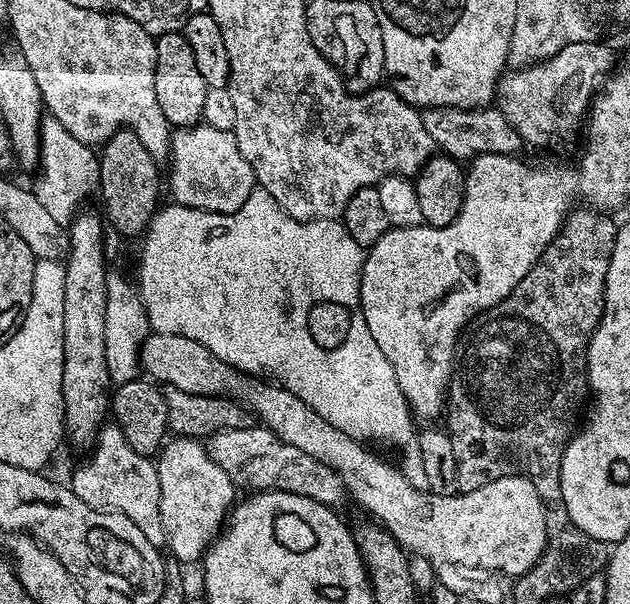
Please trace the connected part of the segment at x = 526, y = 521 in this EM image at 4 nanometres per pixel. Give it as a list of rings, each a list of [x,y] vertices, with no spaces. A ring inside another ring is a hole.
[[[148,334],[139,353],[140,368],[154,382],[167,387],[176,387],[185,393],[194,395],[218,395],[234,399],[242,403],[252,416],[255,415],[262,426],[268,427],[278,439],[289,445],[297,445],[301,453],[313,457],[317,463],[330,467],[346,488],[365,510],[376,515],[378,522],[388,533],[399,542],[399,546],[408,552],[420,555],[431,563],[452,563],[455,567],[476,567],[482,573],[498,573],[518,577],[525,574],[541,557],[547,544],[547,526],[545,525],[545,509],[541,505],[541,497],[537,497],[537,489],[533,489],[533,481],[523,475],[502,475],[500,479],[489,481],[489,485],[481,485],[472,491],[464,491],[451,496],[433,495],[426,491],[418,491],[410,479],[403,474],[398,466],[393,467],[383,459],[378,459],[360,440],[352,435],[341,433],[325,417],[313,413],[301,397],[289,393],[285,388],[259,377],[252,377],[237,370],[231,364],[221,361],[205,345],[197,341],[189,341],[189,337],[173,334]]]

